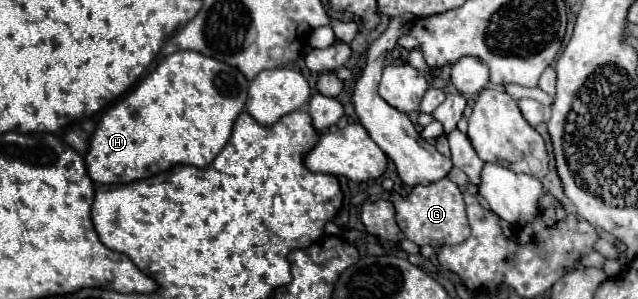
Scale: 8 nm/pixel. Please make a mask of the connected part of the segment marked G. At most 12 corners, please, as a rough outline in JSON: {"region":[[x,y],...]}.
{"region":[[442,178],[390,192],[396,222],[418,246],[470,236],[460,188]]}

